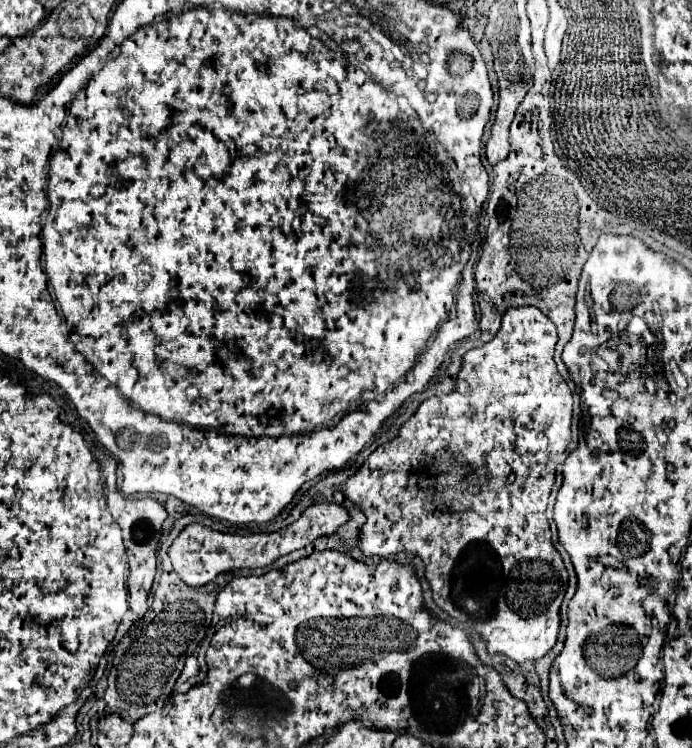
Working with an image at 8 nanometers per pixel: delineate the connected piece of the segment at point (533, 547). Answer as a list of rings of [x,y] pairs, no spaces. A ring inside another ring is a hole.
[[[524,306],[524,308],[510,308],[510,310],[506,310],[504,316],[502,316],[502,326],[500,326],[498,334],[488,344],[484,344],[480,348],[472,348],[472,350],[468,350],[464,354],[462,368],[460,368],[458,378],[456,378],[456,388],[452,392],[448,392],[448,394],[424,400],[418,406],[418,410],[414,412],[414,416],[408,422],[402,424],[398,436],[394,440],[378,446],[366,458],[366,462],[346,482],[338,484],[338,490],[350,502],[358,504],[362,508],[364,516],[366,516],[366,524],[360,526],[358,548],[366,556],[380,556],[380,558],[390,558],[390,556],[394,556],[398,552],[414,552],[416,556],[420,556],[424,566],[426,566],[426,580],[428,580],[428,584],[432,588],[432,598],[434,598],[436,606],[442,612],[446,612],[448,616],[456,618],[462,626],[466,626],[466,624],[474,626],[474,630],[482,636],[490,656],[506,656],[506,658],[510,658],[510,660],[514,660],[518,664],[524,664],[526,660],[542,658],[556,644],[556,634],[558,634],[558,626],[560,626],[560,604],[562,604],[562,598],[564,598],[566,586],[568,586],[568,572],[566,572],[566,566],[562,564],[562,556],[558,556],[558,550],[550,542],[550,534],[548,534],[550,532],[550,524],[548,524],[548,518],[546,518],[546,506],[548,506],[548,496],[550,496],[550,490],[552,490],[552,484],[554,484],[556,464],[562,463],[578,445],[578,440],[572,440],[571,433],[573,395],[570,388],[568,388],[568,384],[558,374],[554,358],[552,358],[556,340],[558,340],[556,326],[536,306]],[[442,448],[448,448],[452,452],[460,452],[462,464],[476,466],[478,474],[490,476],[488,484],[486,484],[486,490],[480,490],[480,494],[474,496],[474,498],[454,498],[450,512],[442,506],[442,500],[430,496],[430,490],[420,490],[416,486],[416,476],[410,476],[410,472],[416,472],[416,470],[432,470],[428,464],[436,456],[442,456]]]

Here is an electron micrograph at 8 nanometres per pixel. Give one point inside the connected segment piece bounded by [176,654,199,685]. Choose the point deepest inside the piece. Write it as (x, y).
(191, 669)

